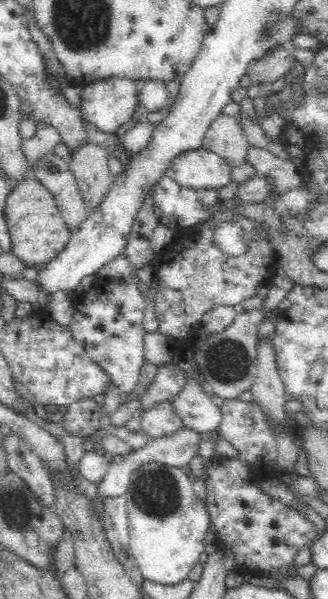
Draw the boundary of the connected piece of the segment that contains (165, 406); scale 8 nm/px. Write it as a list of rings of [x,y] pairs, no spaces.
[[[177,395],[160,401],[142,414],[141,427],[149,438],[159,438],[176,433],[184,427],[184,419],[176,408]]]

